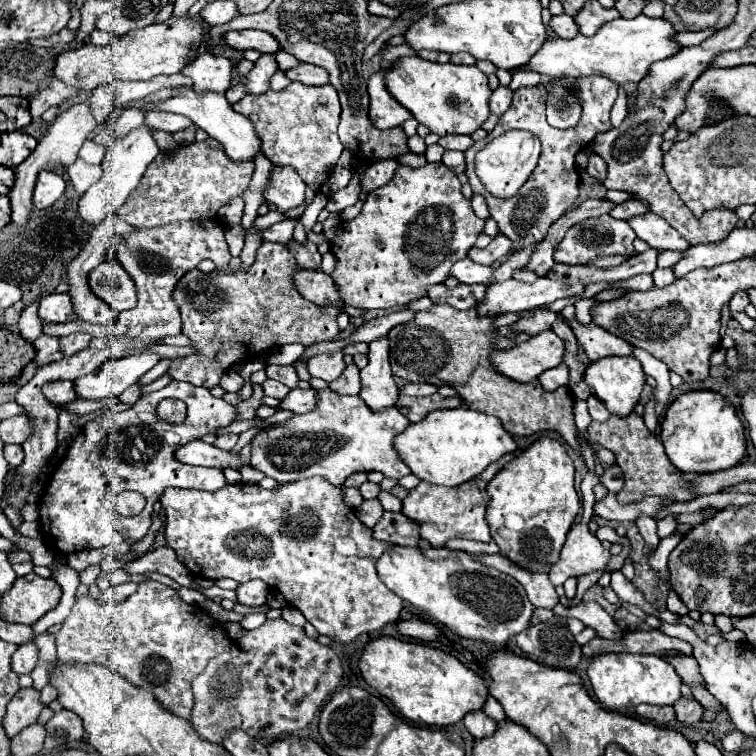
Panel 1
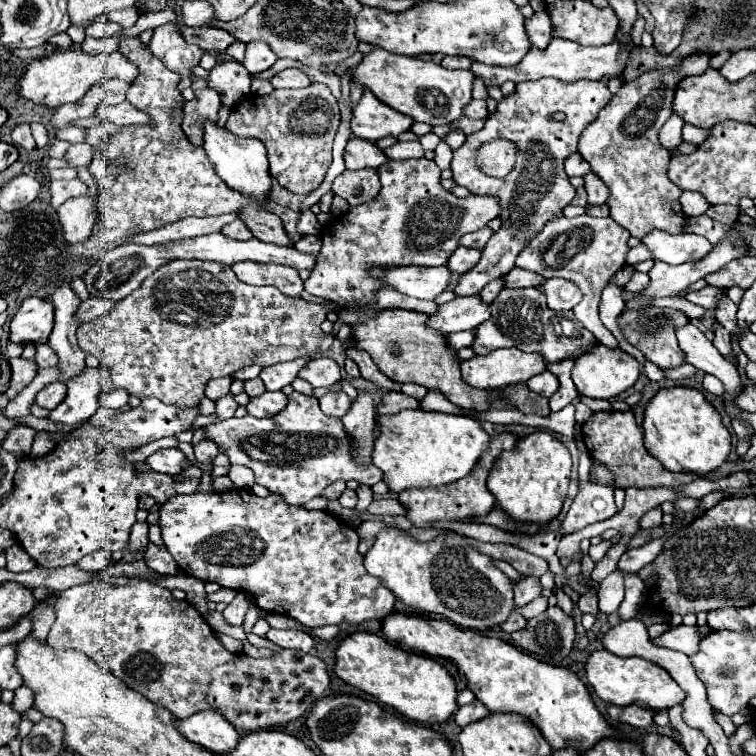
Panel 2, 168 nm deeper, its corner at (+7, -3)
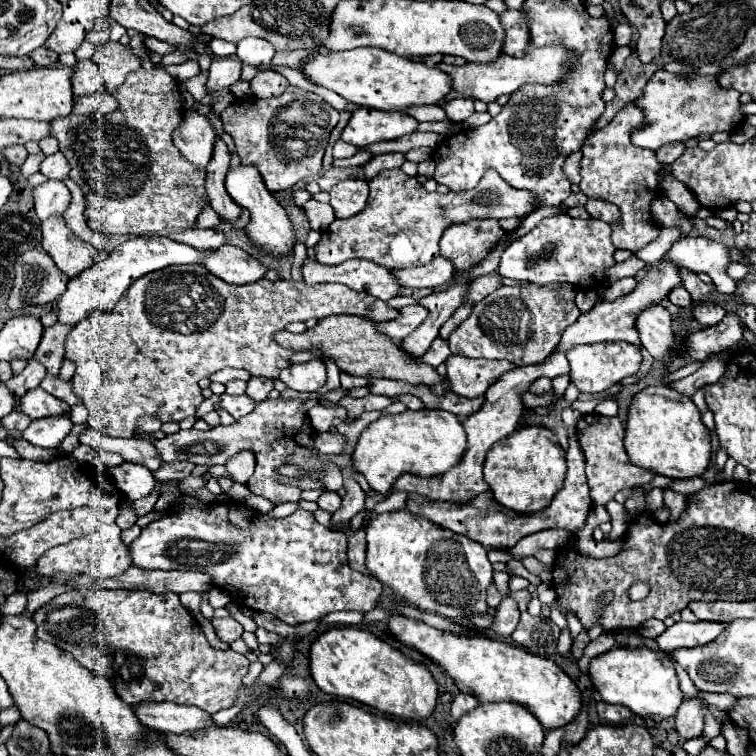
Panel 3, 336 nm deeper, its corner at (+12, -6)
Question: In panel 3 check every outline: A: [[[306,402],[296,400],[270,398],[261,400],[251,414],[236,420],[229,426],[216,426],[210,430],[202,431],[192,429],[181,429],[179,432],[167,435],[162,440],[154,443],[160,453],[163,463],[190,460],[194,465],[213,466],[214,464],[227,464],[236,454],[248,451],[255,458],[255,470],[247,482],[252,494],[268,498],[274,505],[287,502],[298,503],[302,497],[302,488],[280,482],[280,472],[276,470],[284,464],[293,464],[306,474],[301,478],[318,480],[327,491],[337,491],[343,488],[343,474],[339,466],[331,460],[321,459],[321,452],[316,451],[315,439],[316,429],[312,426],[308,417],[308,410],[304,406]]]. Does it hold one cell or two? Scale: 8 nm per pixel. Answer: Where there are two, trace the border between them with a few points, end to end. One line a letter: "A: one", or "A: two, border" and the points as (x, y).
A: one

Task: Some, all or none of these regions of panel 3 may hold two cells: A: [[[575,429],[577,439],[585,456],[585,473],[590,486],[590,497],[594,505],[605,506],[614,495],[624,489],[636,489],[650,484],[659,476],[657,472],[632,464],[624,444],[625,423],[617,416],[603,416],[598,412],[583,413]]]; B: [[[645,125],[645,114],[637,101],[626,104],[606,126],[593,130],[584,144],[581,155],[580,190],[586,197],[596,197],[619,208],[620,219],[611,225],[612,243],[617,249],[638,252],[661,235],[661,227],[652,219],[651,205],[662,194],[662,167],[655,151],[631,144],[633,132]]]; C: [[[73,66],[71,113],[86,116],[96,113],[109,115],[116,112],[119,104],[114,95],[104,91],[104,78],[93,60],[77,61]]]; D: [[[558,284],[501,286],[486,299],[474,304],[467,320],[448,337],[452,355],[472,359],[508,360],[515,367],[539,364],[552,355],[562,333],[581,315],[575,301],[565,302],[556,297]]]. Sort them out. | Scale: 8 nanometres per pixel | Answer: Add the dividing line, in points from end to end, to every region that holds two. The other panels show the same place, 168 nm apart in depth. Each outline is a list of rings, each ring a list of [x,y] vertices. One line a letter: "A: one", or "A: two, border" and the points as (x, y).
A: one
B: one
C: two, border (103, 92), (94, 92), (73, 99)
D: one

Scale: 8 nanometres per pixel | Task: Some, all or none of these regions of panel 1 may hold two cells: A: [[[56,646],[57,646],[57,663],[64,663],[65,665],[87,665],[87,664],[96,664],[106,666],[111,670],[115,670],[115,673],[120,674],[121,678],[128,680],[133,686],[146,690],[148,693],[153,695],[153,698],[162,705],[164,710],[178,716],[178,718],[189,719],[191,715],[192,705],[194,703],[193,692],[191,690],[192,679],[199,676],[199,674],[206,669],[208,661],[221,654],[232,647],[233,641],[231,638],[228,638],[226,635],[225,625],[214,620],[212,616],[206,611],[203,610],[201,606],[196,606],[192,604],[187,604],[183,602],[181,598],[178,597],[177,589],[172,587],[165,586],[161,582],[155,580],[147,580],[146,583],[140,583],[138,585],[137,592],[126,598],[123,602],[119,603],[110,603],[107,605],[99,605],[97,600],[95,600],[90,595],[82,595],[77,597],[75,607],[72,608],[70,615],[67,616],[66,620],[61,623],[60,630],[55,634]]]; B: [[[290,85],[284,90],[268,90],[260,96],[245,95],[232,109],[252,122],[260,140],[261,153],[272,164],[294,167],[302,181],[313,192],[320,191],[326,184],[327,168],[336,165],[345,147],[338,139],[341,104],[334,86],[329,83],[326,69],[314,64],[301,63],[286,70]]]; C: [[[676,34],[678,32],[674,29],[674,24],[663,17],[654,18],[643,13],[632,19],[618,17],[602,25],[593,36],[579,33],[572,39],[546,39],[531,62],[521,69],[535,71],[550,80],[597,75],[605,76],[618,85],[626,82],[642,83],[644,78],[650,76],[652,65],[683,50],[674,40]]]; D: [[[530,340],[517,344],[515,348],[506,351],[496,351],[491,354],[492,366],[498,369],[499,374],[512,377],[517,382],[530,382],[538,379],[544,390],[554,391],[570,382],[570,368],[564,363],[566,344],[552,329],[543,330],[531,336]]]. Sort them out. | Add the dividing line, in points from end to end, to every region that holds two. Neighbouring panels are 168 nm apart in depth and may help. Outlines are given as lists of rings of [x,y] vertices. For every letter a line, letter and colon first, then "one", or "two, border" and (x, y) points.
A: one
B: two, border (291, 81), (301, 81), (307, 84), (328, 83)
C: one
D: two, border (563, 363), (546, 369), (536, 378)

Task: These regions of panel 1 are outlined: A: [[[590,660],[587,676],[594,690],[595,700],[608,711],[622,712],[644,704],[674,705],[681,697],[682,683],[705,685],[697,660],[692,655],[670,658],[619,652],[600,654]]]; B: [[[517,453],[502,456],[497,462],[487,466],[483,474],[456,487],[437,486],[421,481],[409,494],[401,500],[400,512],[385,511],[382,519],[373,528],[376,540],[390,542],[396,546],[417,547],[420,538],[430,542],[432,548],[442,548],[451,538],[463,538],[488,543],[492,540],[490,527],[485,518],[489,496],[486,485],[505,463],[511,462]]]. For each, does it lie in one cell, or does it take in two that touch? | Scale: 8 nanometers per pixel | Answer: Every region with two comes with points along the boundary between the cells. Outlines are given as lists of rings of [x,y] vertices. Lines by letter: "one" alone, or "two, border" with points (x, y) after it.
A: two, border (664, 659), (673, 665), (677, 675), (683, 682)
B: two, border (400, 511), (418, 526), (418, 532), (421, 537)

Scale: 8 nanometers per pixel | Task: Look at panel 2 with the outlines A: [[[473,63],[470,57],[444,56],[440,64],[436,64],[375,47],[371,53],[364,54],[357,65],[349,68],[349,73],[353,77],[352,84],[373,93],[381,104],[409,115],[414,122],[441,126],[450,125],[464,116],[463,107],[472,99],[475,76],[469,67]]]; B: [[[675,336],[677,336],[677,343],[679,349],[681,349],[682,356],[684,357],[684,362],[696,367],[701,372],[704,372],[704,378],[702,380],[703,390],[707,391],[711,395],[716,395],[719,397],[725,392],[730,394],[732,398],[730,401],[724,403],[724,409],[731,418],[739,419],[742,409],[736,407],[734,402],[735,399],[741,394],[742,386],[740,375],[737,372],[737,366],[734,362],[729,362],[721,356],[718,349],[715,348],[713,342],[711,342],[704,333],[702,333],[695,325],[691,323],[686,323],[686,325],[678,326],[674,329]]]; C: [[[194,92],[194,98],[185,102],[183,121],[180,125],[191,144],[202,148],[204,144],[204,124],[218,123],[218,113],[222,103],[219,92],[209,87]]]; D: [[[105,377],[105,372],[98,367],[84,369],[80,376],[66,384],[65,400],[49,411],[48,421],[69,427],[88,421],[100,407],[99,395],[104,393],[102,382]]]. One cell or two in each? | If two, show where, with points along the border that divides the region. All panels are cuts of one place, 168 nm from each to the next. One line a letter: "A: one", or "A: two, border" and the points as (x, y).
A: two, border (439, 64), (446, 68), (468, 70)
B: two, border (705, 374), (714, 375), (722, 383), (725, 391)
C: one
D: one

